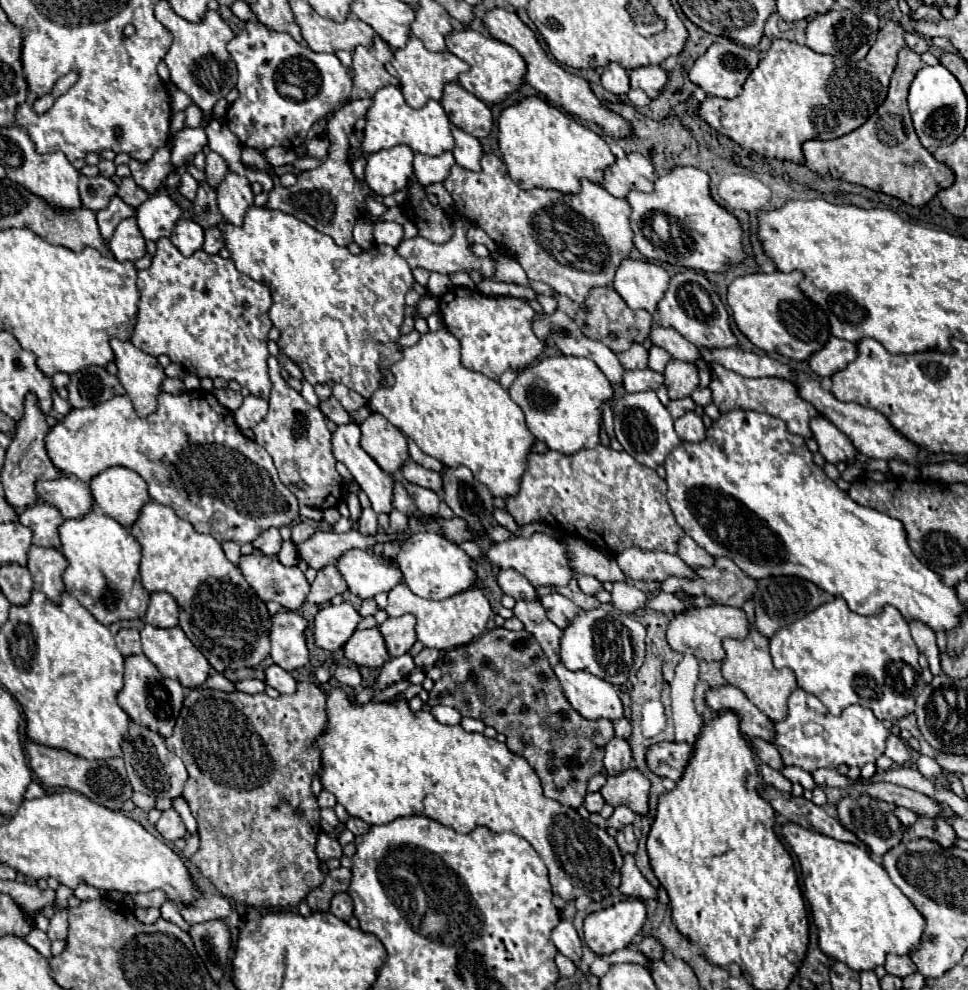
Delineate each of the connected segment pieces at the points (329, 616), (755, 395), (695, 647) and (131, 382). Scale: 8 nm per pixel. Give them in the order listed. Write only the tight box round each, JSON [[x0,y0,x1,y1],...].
[[313,602,361,652],[711,362,819,438],[667,606,749,660],[109,338,165,416]]

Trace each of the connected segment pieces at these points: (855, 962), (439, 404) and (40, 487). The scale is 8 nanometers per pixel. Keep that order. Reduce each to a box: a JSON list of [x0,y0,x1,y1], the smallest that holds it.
[[781,824,923,970],[369,328,535,498],[35,476,93,518]]

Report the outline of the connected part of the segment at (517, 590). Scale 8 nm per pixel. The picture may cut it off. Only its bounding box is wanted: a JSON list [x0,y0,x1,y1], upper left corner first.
[497,568,537,600]

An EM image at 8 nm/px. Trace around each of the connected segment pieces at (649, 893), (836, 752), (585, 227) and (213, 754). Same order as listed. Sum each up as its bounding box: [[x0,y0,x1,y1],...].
[[619,854,655,898],[773,688,889,772],[443,154,633,304],[165,682,327,908]]

